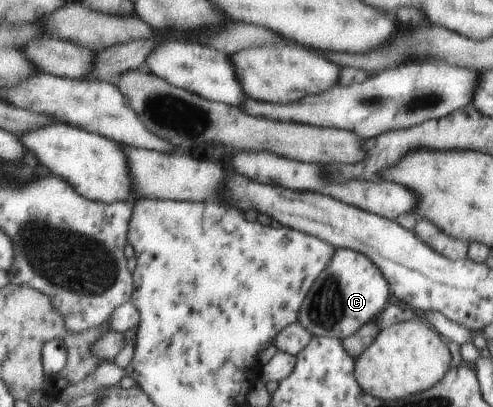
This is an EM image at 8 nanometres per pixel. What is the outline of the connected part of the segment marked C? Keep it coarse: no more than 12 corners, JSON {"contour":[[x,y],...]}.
{"contour":[[335,247],[299,324],[345,339],[386,309],[389,284],[367,255]]}

